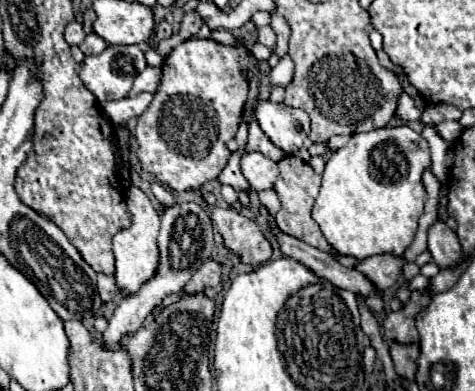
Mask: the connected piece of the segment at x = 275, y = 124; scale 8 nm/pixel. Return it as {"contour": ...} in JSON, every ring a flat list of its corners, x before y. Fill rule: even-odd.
{"contour":[[264,101,256,107,254,115,266,137,286,155,302,149,302,143,310,133,310,119,302,109]]}

